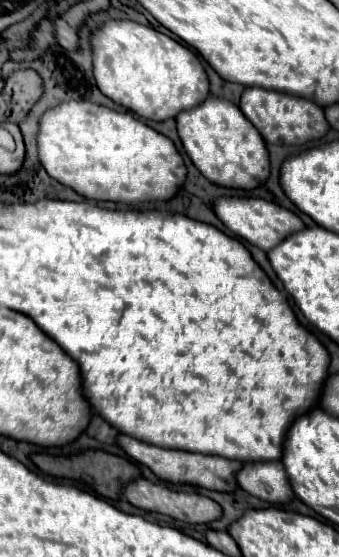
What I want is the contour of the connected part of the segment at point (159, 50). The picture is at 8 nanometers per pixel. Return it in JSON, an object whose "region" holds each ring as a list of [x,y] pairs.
{"region":[[[122,18],[104,20],[90,36],[92,72],[104,96],[148,120],[168,120],[196,106],[210,90],[198,56],[174,38]]]}

